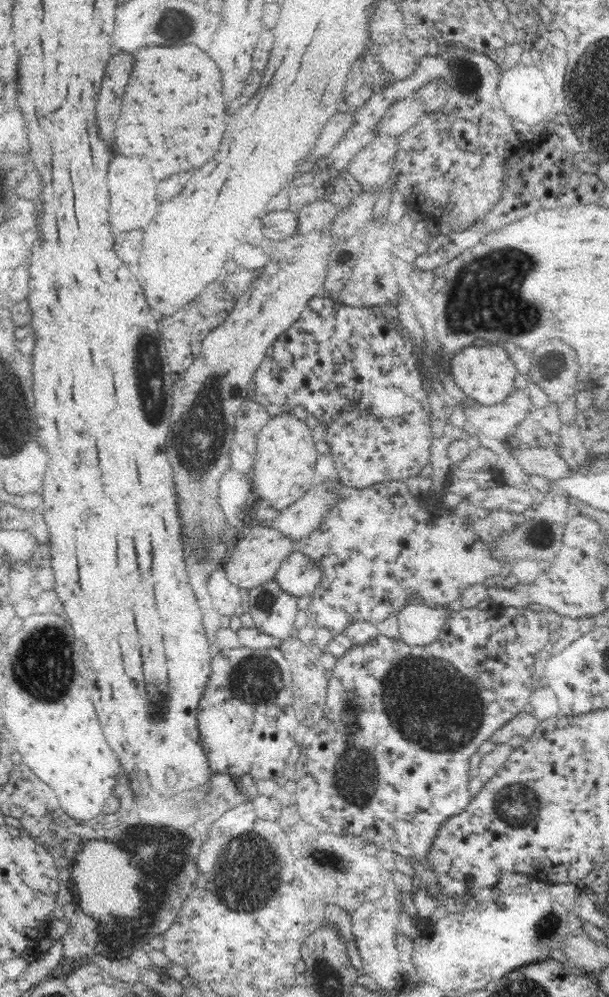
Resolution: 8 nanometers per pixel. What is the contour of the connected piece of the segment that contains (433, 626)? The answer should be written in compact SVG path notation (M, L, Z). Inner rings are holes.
M415 601L397 612L391 630L408 644L429 645L438 638L451 615L447 606L428 607L416 605Z

